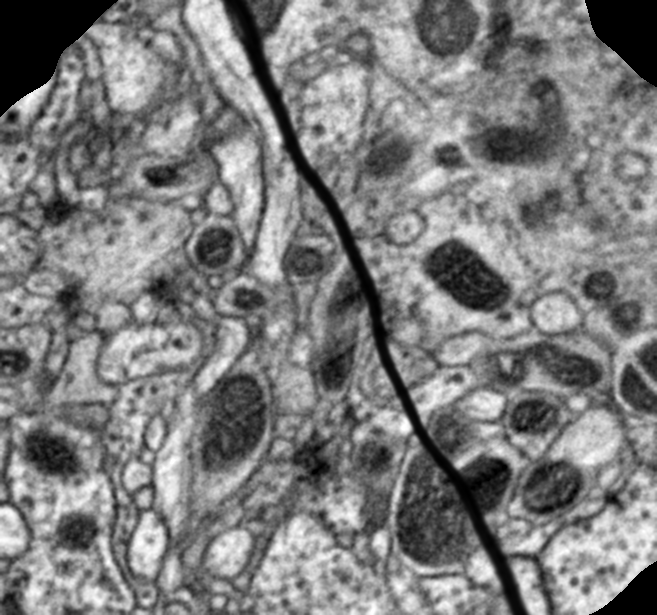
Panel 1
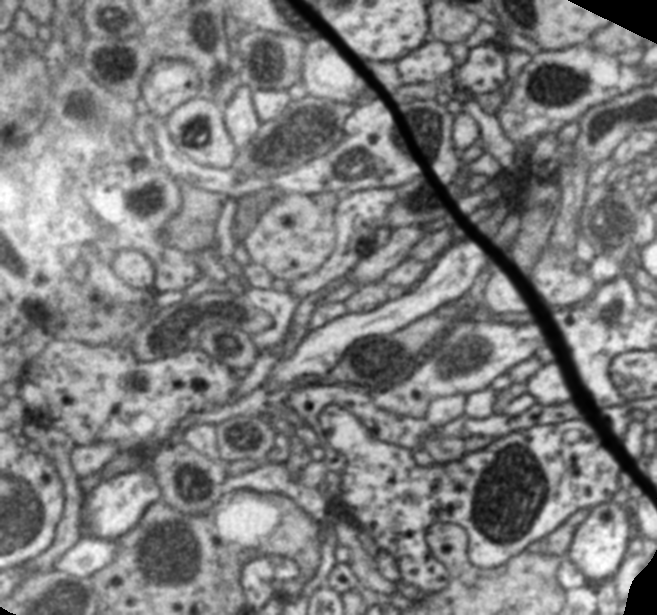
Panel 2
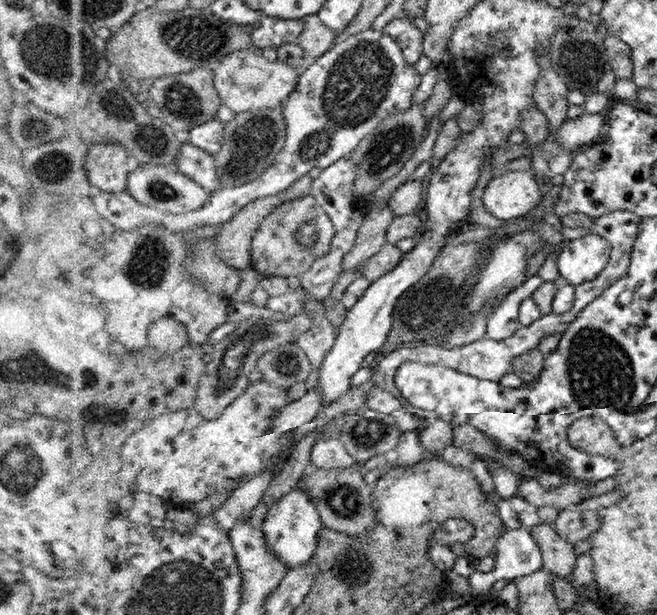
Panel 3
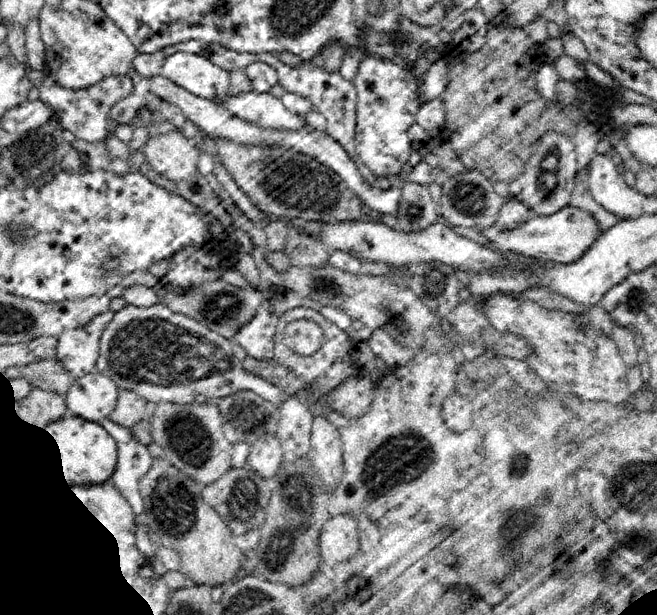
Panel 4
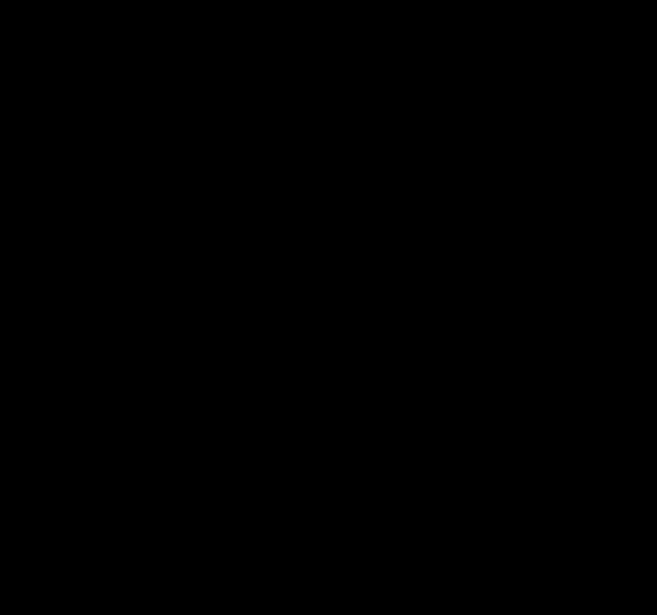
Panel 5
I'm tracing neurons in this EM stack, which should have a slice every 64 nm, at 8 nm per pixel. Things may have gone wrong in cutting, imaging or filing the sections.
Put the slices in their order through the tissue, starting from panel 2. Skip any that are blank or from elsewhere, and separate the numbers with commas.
2, 3, 4, 1

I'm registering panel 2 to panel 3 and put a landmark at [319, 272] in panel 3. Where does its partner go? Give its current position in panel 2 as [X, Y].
[300, 282]

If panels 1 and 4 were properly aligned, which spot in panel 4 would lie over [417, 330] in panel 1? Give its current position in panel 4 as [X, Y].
[354, 405]

